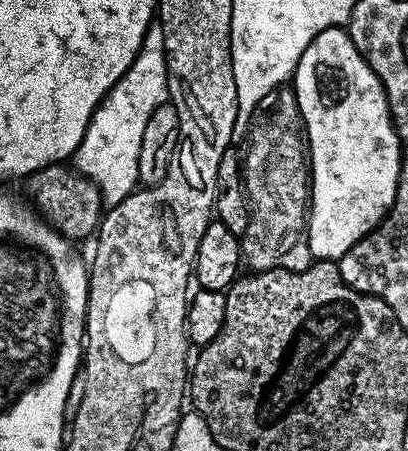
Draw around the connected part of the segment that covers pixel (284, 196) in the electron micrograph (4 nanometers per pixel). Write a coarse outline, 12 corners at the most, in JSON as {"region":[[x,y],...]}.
{"region":[[289,85],[250,118],[244,150],[254,272],[312,264],[310,172]]}

